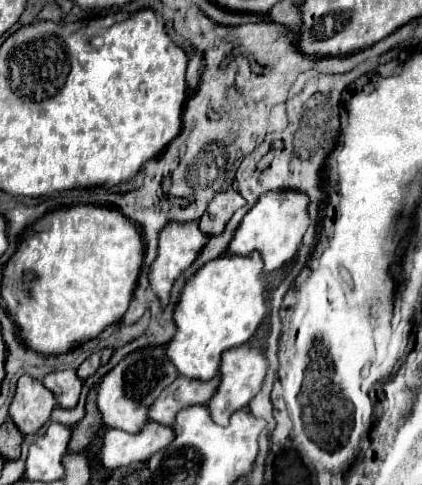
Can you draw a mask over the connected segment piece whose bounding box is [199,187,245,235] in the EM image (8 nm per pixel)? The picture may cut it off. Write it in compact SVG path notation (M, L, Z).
M229 187L227 191L219 191L215 193L215 197L211 199L207 211L203 213L203 217L199 219L201 231L207 235L217 235L223 233L227 221L233 217L233 213L245 205L245 199L233 189Z

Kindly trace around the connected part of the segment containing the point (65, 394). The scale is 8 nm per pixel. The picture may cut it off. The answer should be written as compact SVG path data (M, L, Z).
M67 369L67 371L55 371L49 373L43 379L43 385L55 393L57 397L57 405L65 407L65 409L73 409L79 401L79 393L83 387L83 381L77 377L75 369Z

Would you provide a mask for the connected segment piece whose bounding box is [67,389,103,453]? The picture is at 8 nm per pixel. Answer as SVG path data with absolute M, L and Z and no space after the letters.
M91 389L89 395L87 395L87 407L85 407L85 417L71 427L71 441L67 445L67 453L69 451L83 451L91 439L95 437L95 433L103 427L103 421L101 421L101 413L95 405L95 399L97 399L97 391Z

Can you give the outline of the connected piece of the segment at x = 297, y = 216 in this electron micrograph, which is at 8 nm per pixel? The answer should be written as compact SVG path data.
M271 191L257 199L251 211L239 223L231 245L227 247L229 255L251 255L259 253L263 259L263 273L271 273L279 269L283 263L295 257L301 239L309 227L309 213L307 213L307 195L299 191Z

